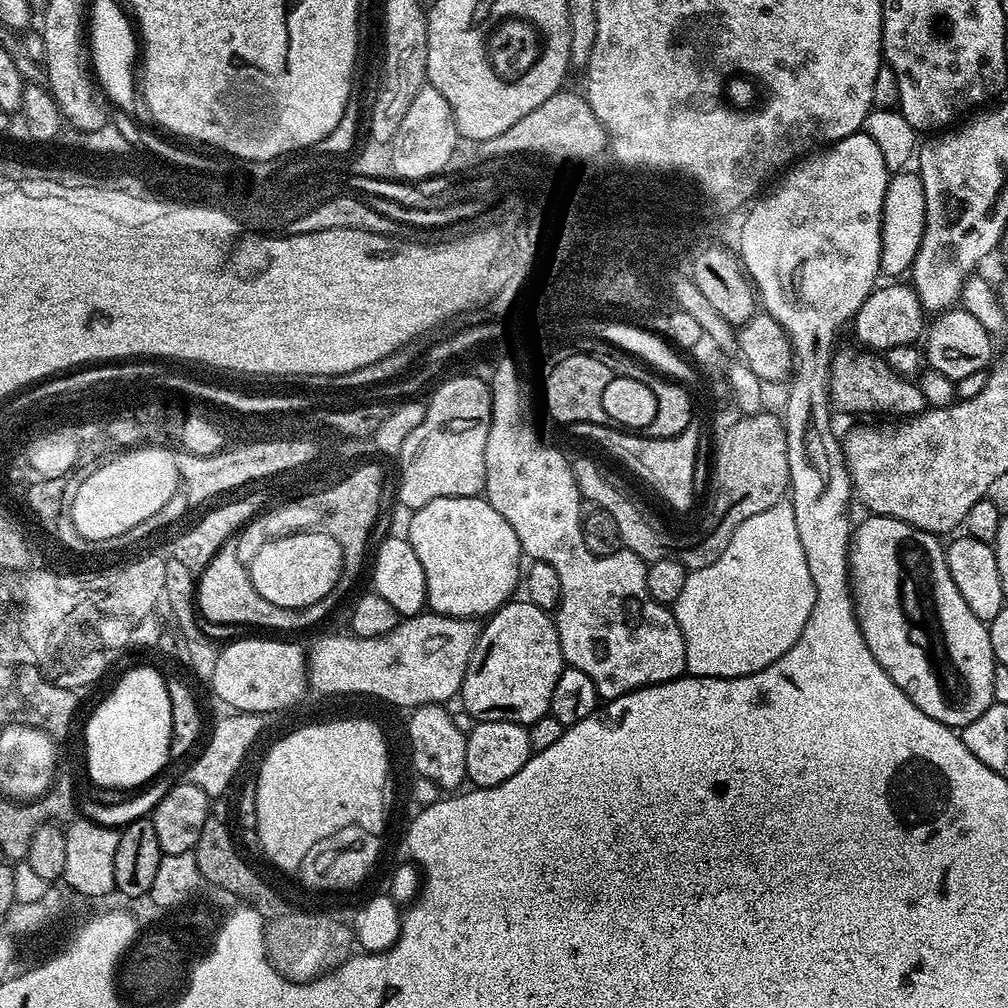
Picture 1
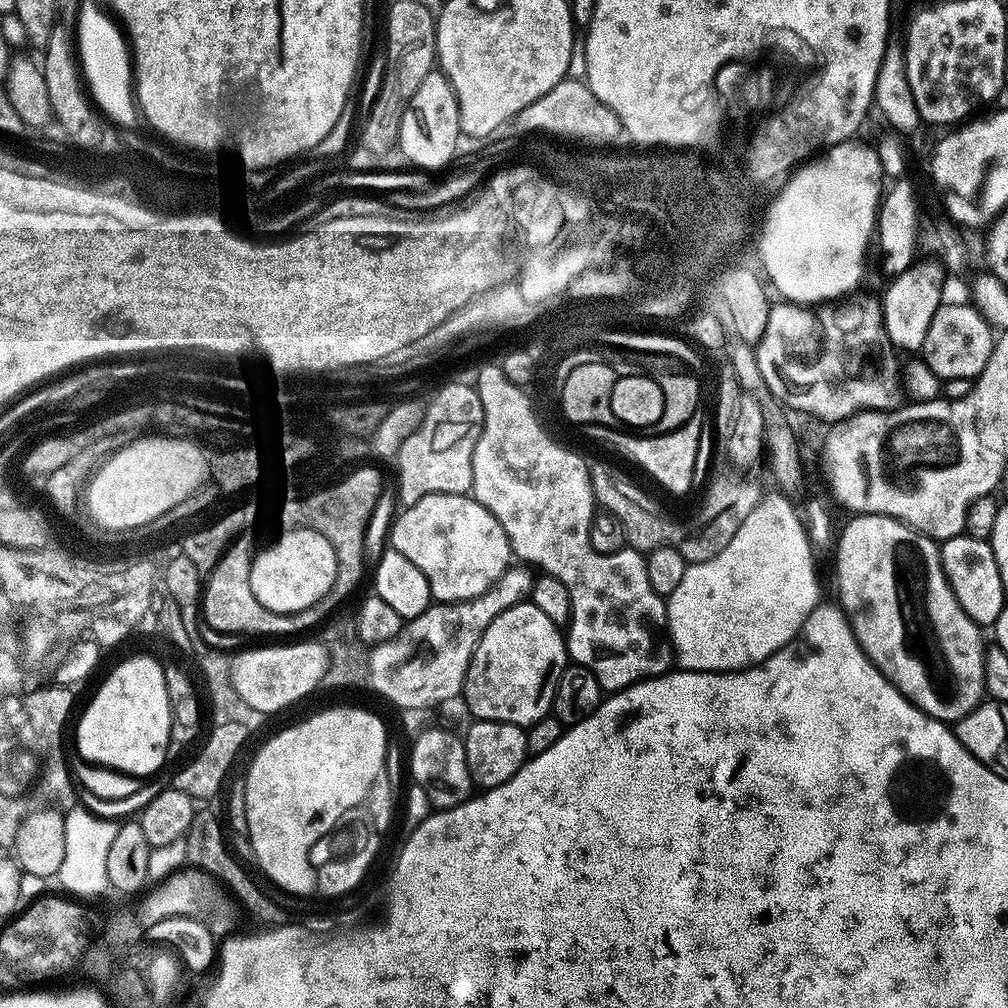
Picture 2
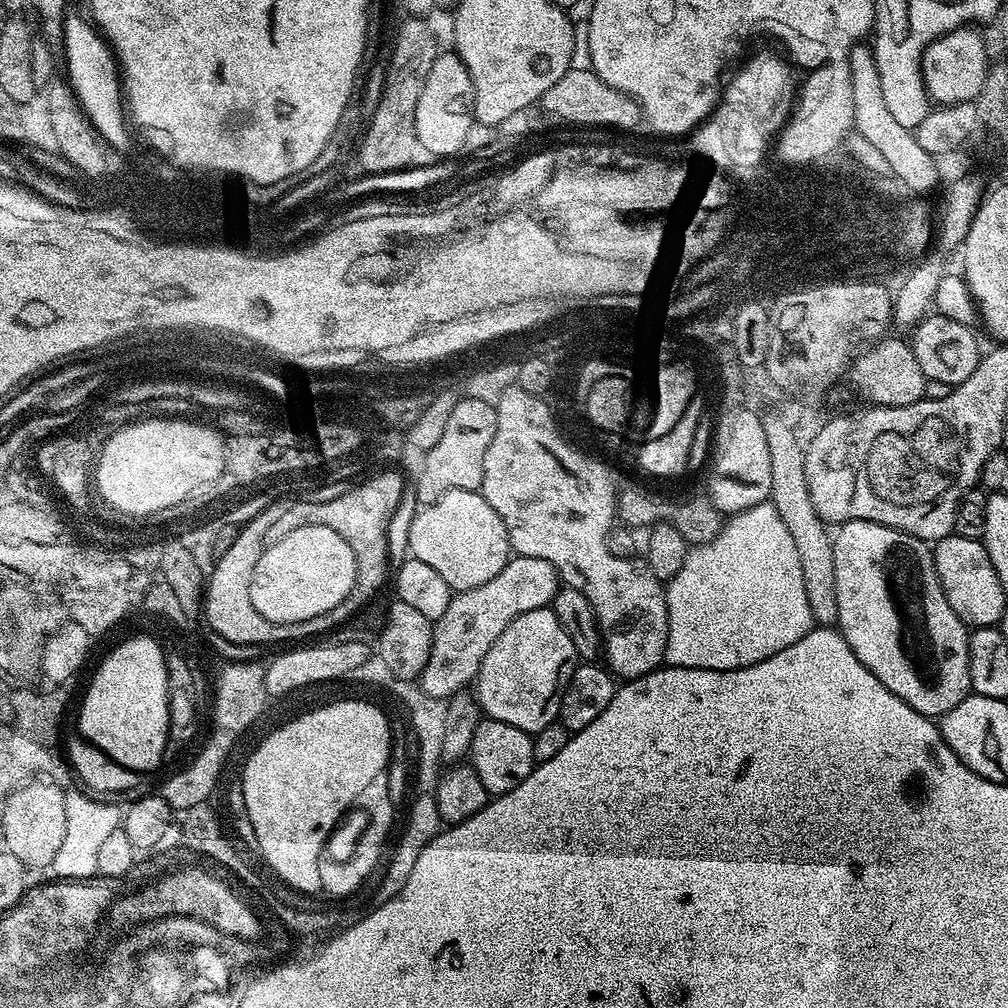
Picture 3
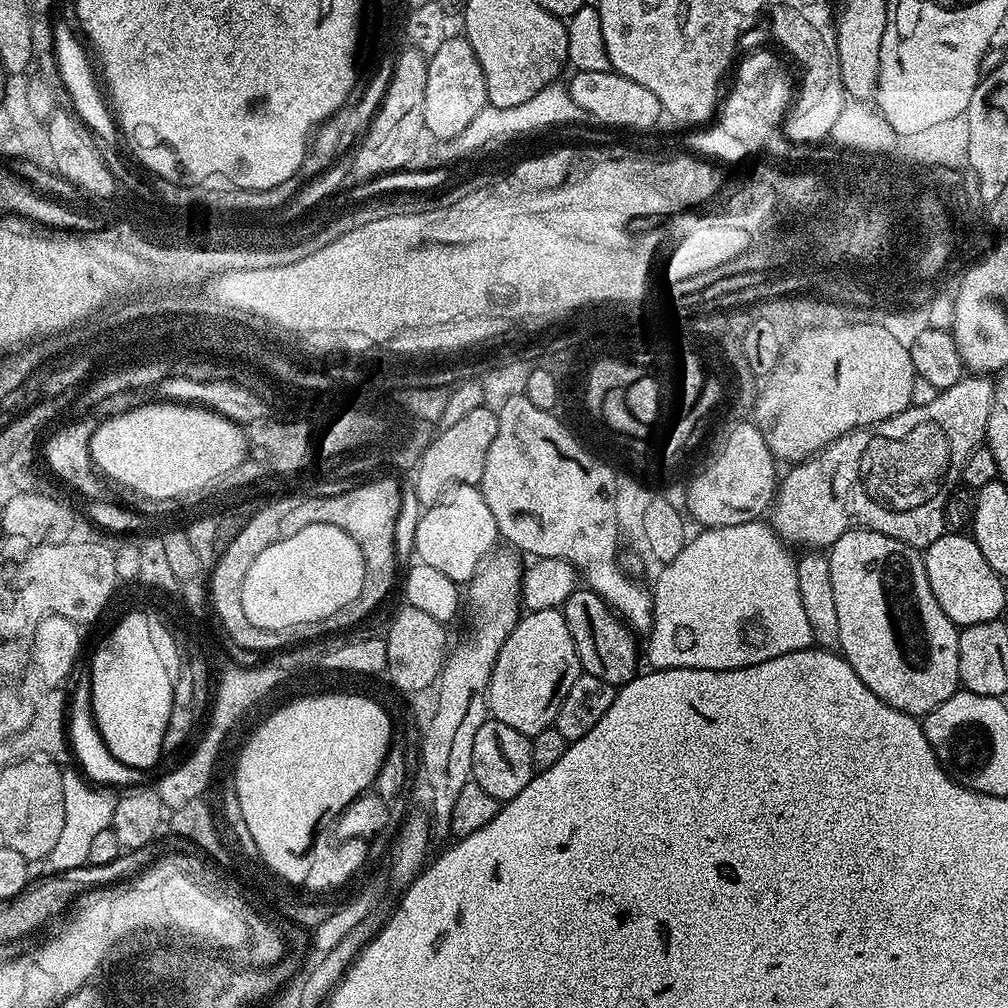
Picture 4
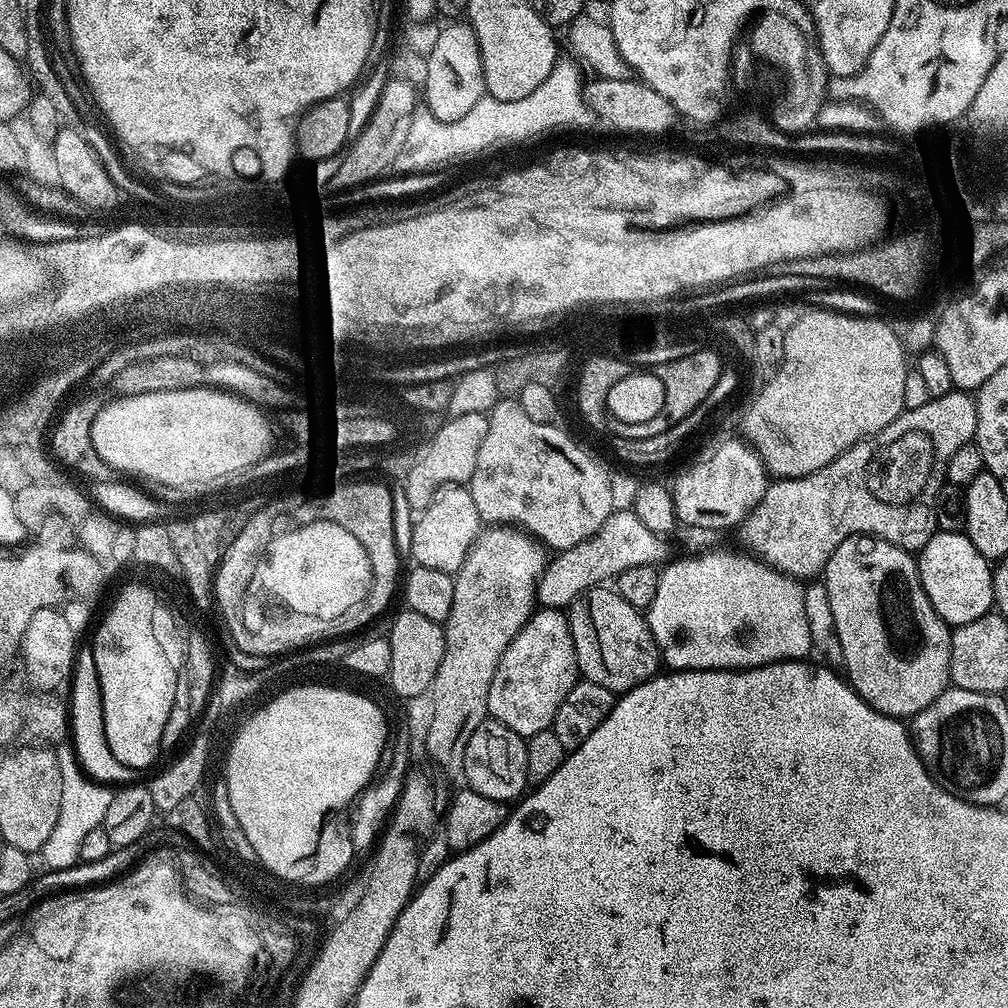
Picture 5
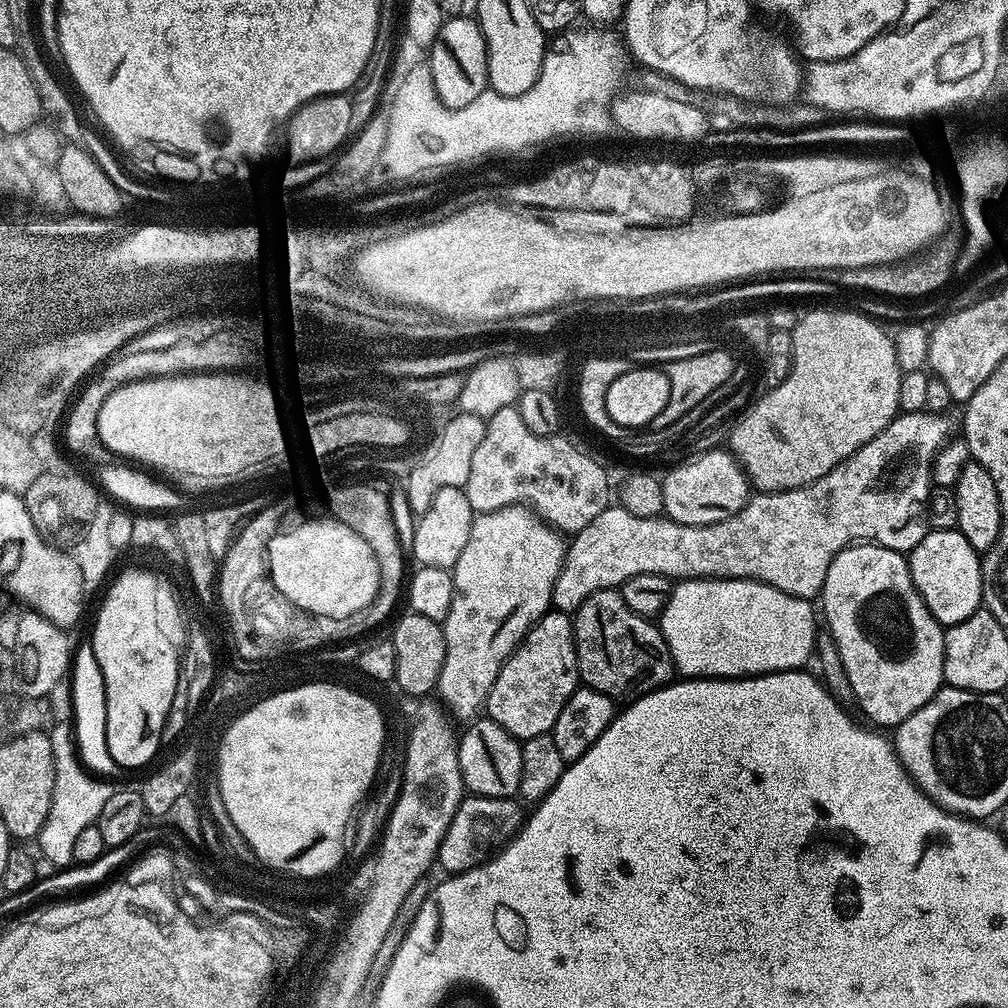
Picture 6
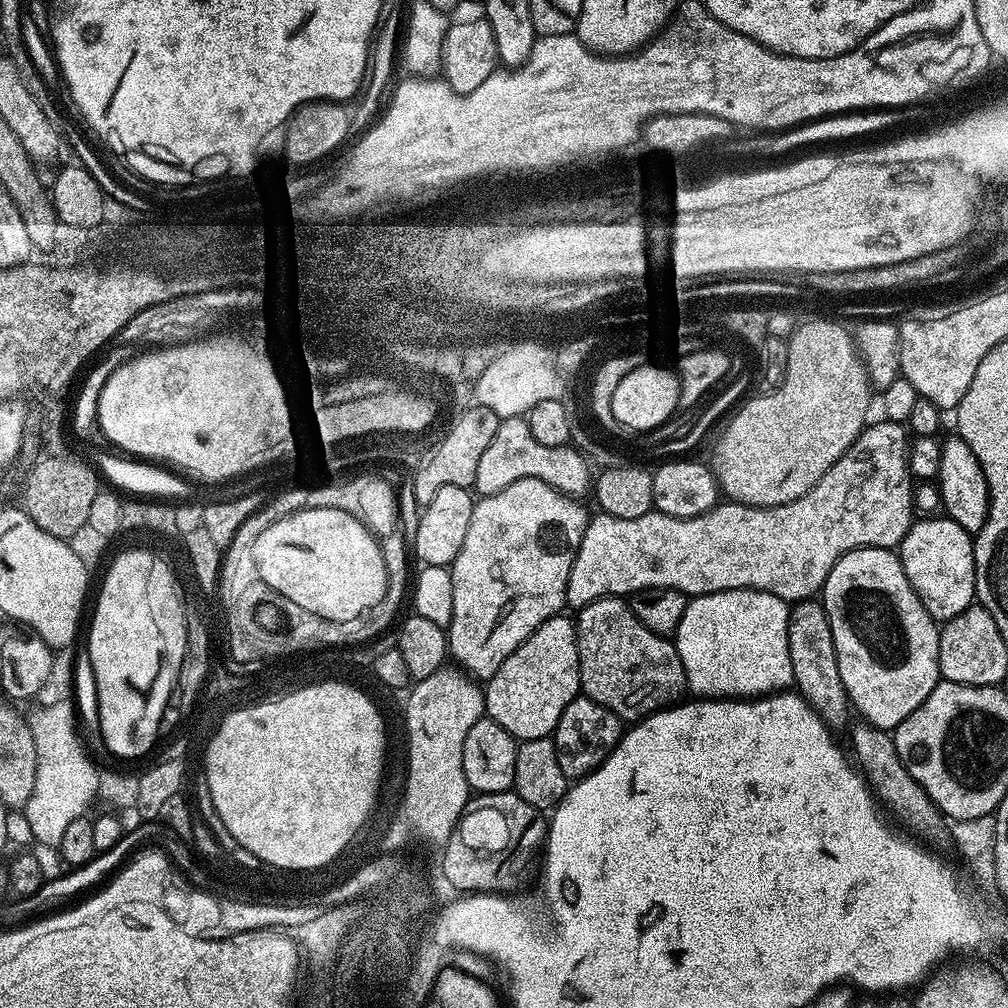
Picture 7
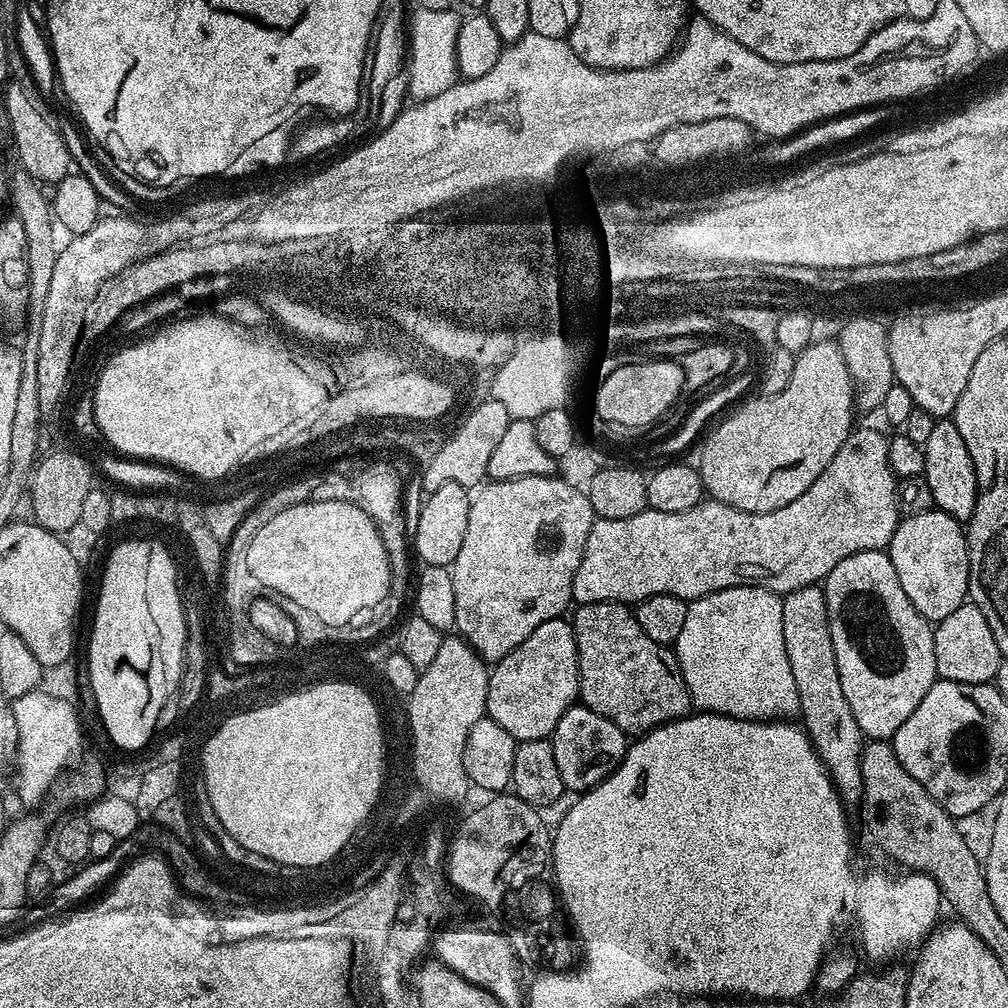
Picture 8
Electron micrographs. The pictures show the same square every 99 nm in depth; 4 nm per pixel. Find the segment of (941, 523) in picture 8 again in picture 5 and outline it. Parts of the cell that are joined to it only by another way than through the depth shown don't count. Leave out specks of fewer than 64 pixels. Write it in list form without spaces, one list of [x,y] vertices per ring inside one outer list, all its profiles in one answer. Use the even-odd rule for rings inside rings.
[[[937,531],[930,542],[926,542],[926,546],[920,549],[918,563],[926,598],[930,598],[930,606],[934,606],[945,624],[955,626],[974,622],[974,618],[982,618],[993,611],[993,565],[985,556],[978,554],[978,550],[974,550],[974,542],[970,542],[964,532]]]

